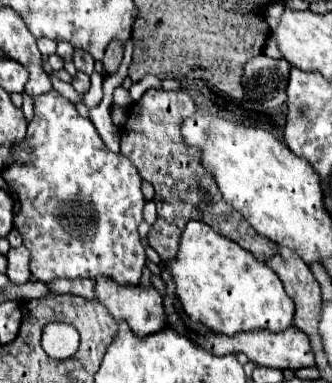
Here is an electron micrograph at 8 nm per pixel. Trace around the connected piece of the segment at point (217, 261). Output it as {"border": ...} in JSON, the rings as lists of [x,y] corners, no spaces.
{"border":[[[188,221],[174,259],[164,267],[176,285],[176,297],[192,321],[200,321],[216,333],[236,335],[242,331],[268,329],[274,333],[292,325],[294,301],[284,291],[280,277],[252,253],[222,237],[202,221]]]}

